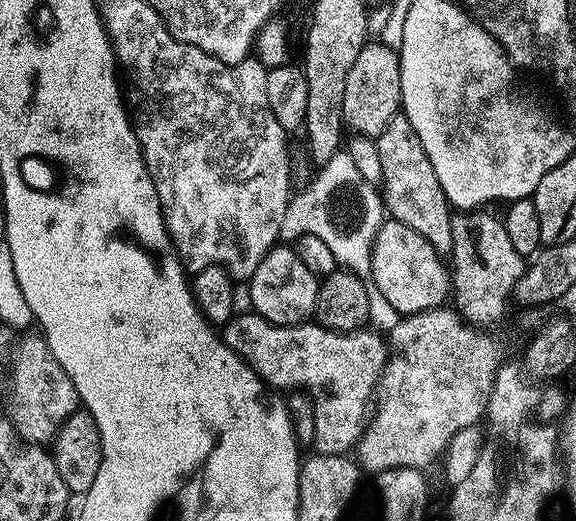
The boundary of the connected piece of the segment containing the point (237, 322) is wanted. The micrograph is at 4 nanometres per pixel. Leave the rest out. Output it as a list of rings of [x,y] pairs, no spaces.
[[[252,311],[232,316],[231,320],[222,326],[221,336],[223,342],[238,357],[243,358],[249,368],[262,379],[264,385],[275,391],[287,389],[286,391],[302,391],[306,394],[315,406],[314,452],[338,457],[350,454],[356,448],[359,436],[365,428],[369,402],[389,356],[388,342],[384,338],[382,341],[377,334],[370,333],[369,330],[370,328],[364,327],[358,333],[334,333],[332,329],[318,323],[275,325],[272,321],[266,321],[261,314]]]

